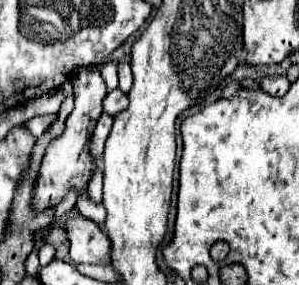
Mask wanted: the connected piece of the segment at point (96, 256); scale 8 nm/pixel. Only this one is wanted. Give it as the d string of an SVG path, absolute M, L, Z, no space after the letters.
M74 217L66 223L74 263L110 265L110 241L94 221Z

